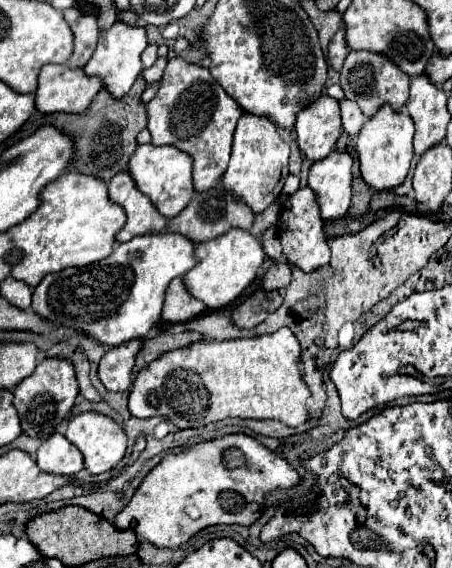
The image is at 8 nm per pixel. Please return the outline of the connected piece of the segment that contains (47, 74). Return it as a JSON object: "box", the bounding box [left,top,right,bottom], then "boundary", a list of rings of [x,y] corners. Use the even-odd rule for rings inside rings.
{"box":[35,64,99,114],"boundary":[[[47,64],[39,74],[35,106],[43,114],[81,114],[99,90],[97,76],[89,78],[83,70],[73,70],[67,64]]]}

